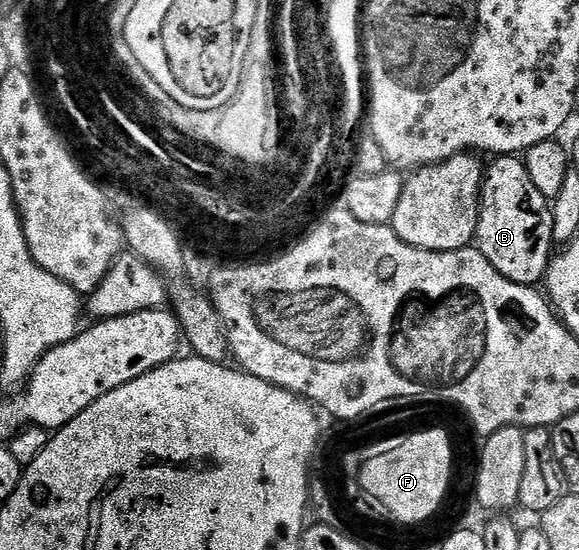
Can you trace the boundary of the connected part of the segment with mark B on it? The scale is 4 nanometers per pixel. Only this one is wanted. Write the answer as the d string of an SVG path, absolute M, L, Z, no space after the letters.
M520 155L498 156L490 161L481 181L475 247L503 278L516 284L540 285L555 252L551 202L531 183Z

